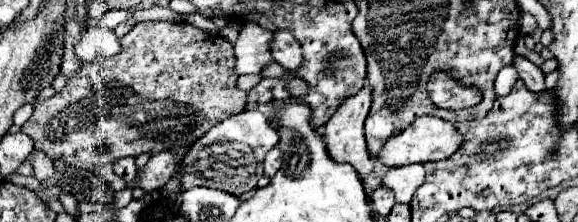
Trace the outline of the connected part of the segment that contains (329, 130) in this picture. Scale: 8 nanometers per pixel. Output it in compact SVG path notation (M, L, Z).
M366 84L358 94L344 100L344 104L340 104L340 108L334 112L334 116L324 124L324 138L326 138L328 154L334 160L352 164L356 168L356 172L360 174L360 178L370 174L372 168L374 168L372 156L368 154L366 140L364 140L364 120L366 120L366 116L370 112L370 100L372 100L372 88Z

